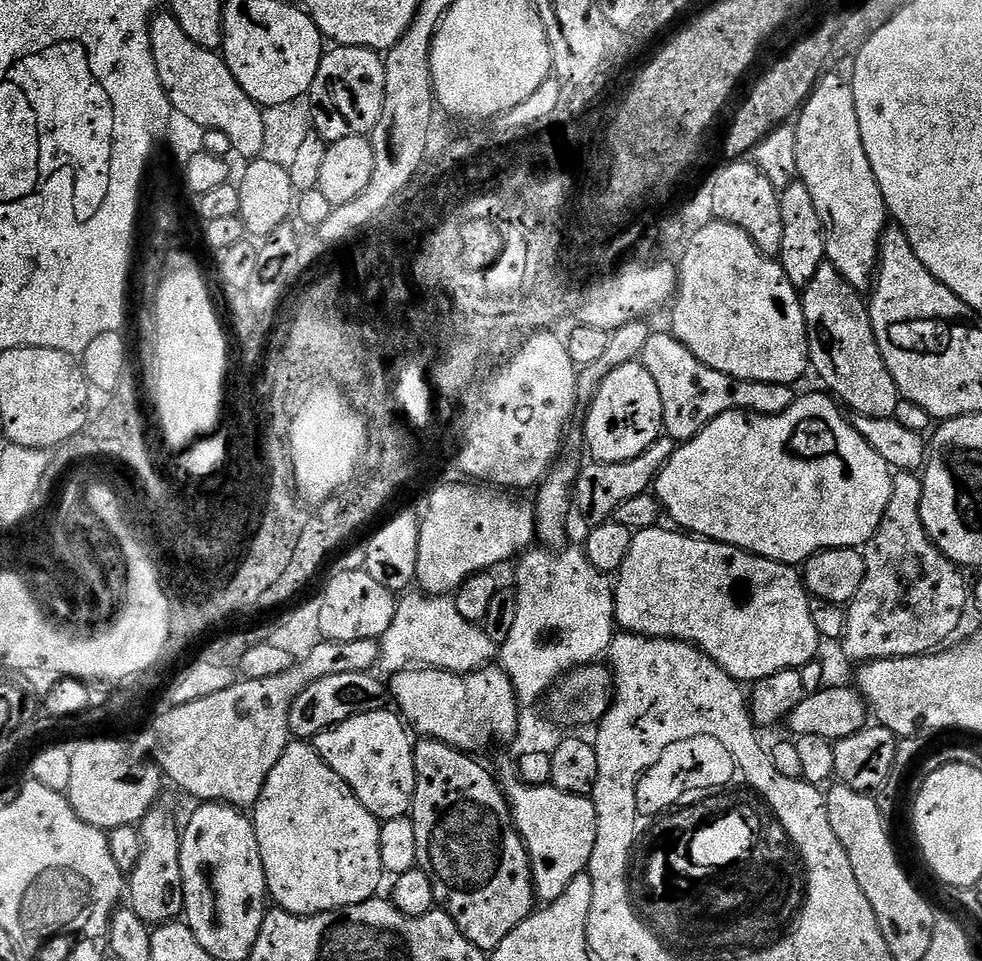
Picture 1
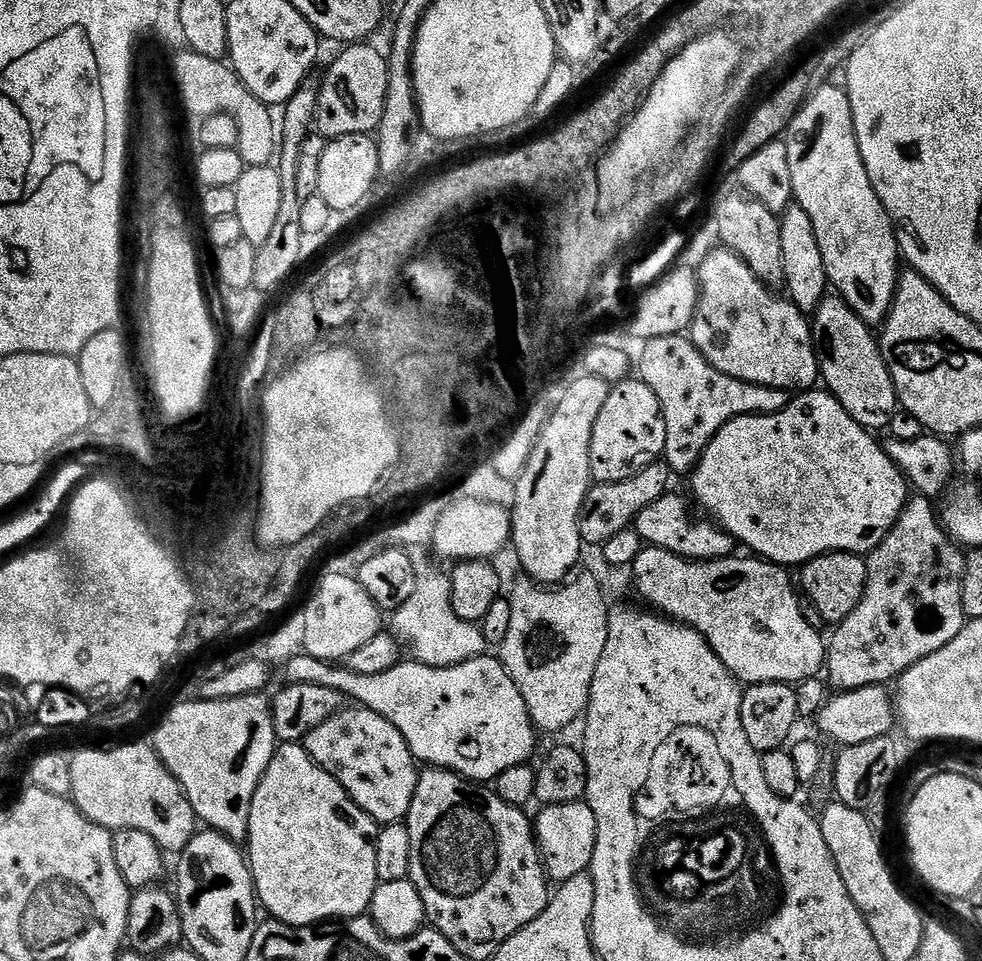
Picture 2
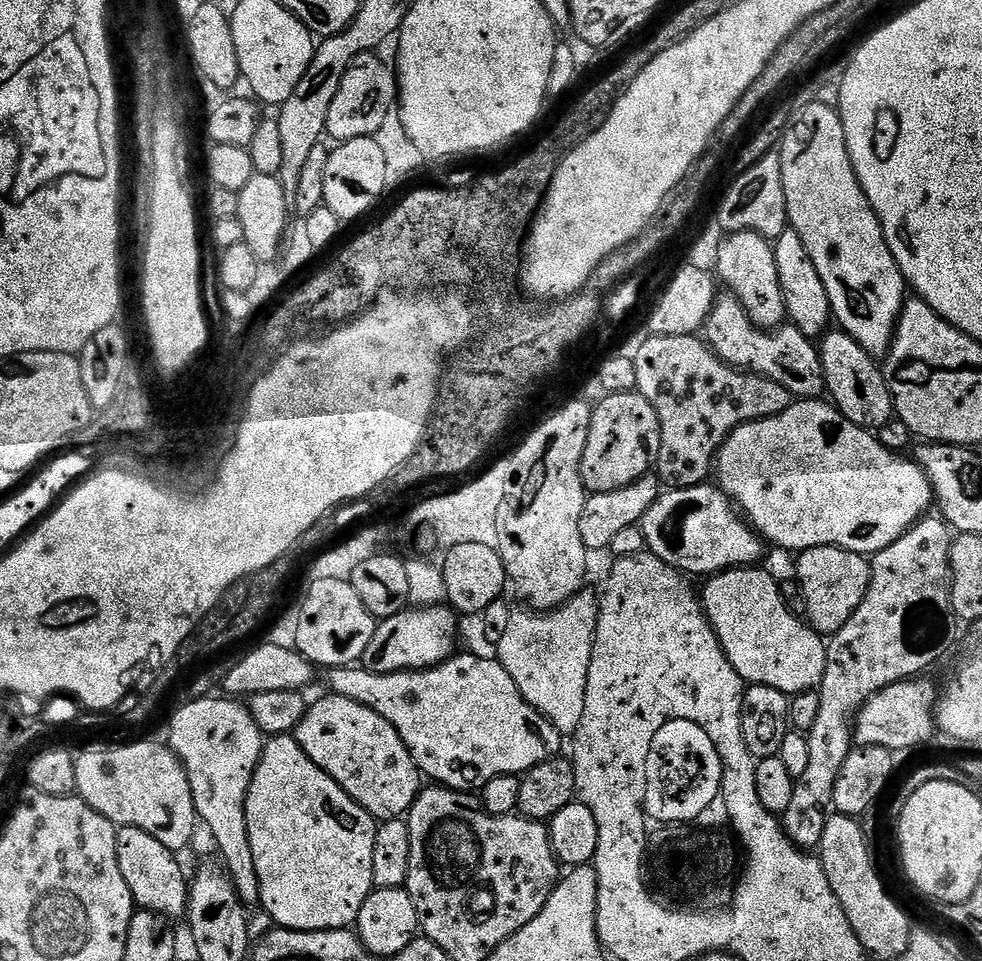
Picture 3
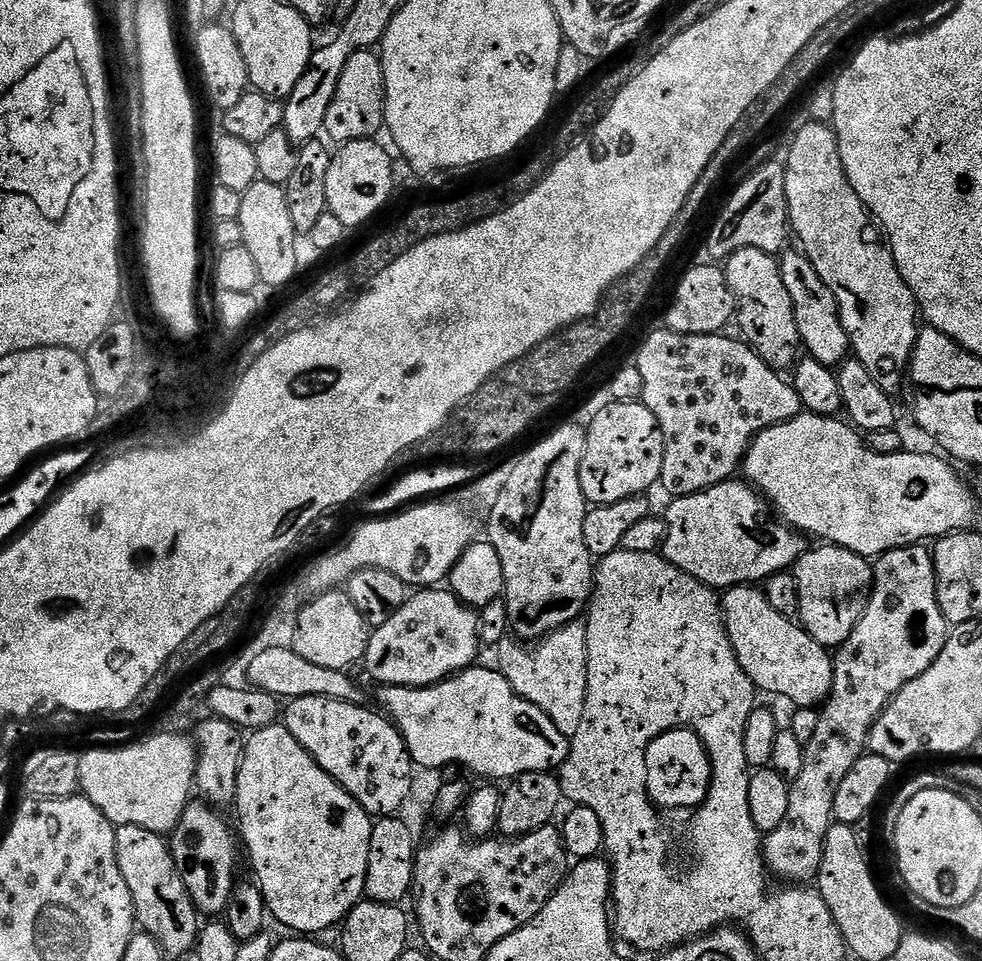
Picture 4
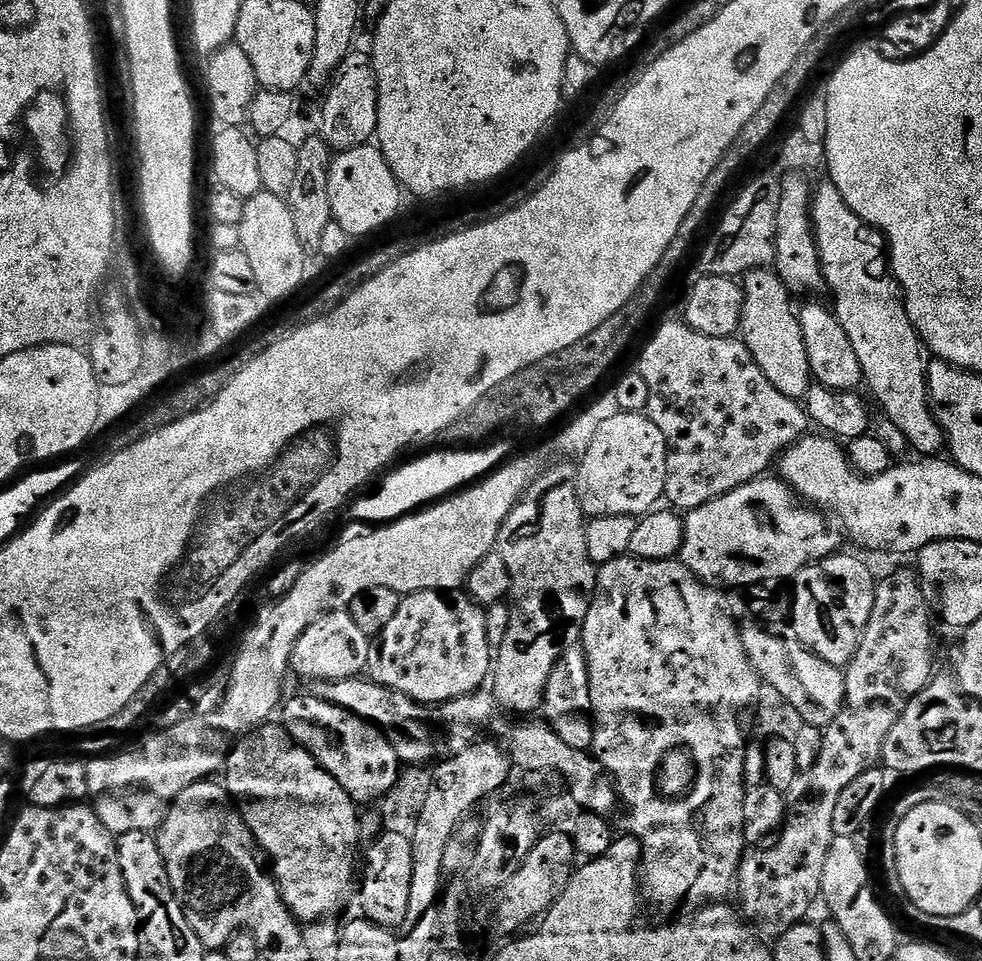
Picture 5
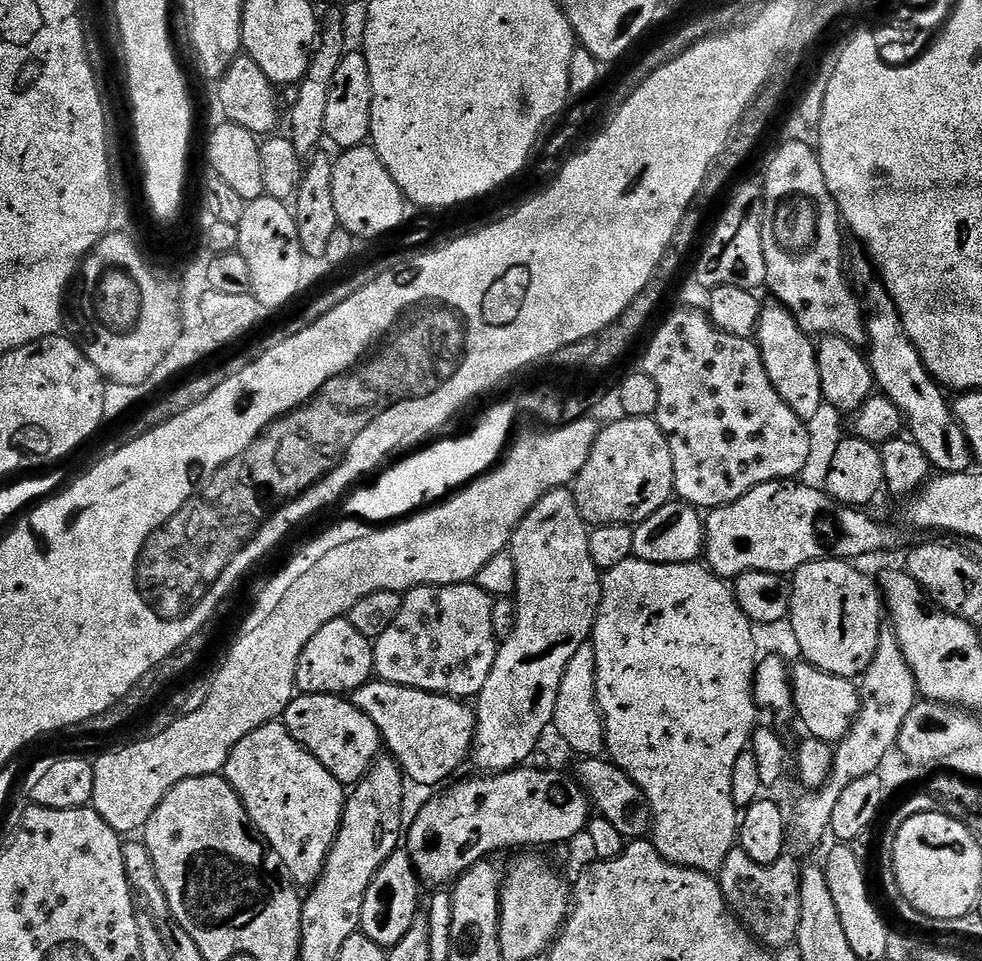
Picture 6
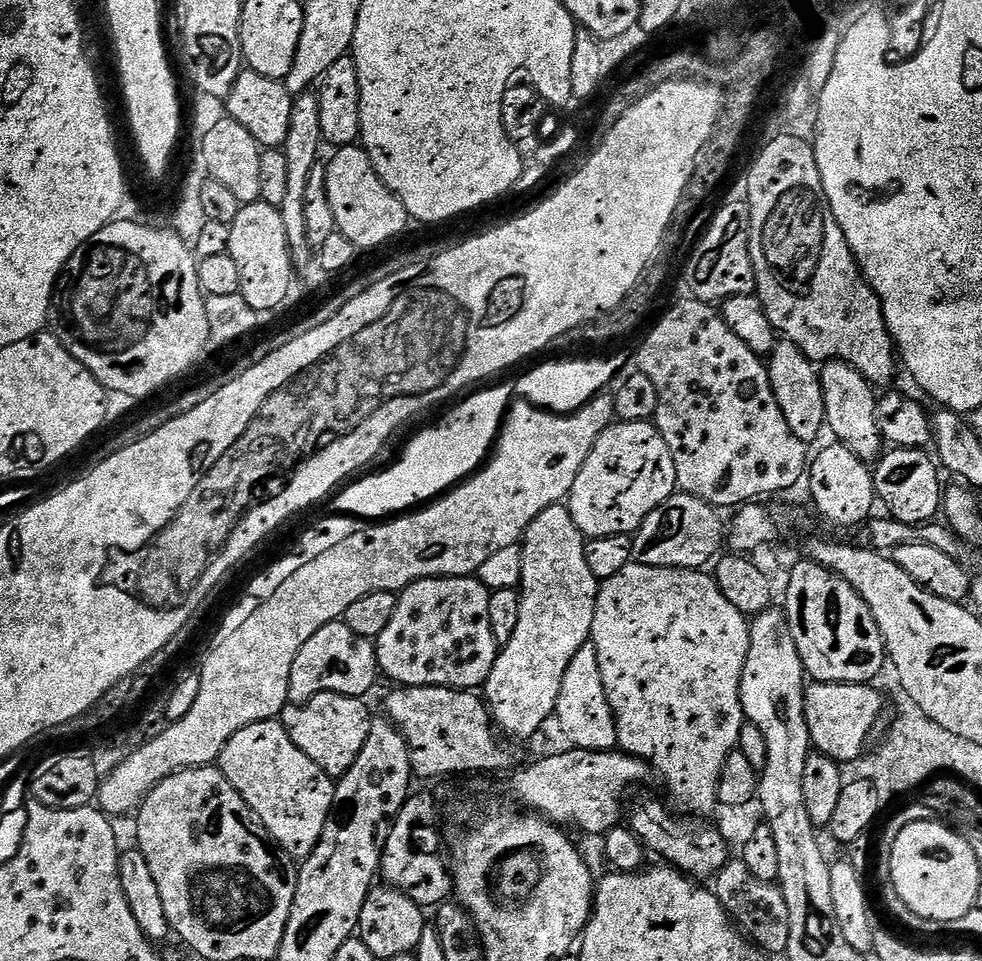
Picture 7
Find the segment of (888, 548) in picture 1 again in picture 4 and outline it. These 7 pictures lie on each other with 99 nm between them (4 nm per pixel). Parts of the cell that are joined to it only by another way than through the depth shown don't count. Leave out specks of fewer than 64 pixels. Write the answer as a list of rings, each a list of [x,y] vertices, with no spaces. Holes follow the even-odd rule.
[[[911,544],[908,548],[890,550],[885,556],[879,557],[874,564],[872,590],[862,618],[854,626],[850,638],[846,638],[846,642],[835,649],[832,689],[819,709],[820,717],[818,727],[814,729],[814,738],[810,738],[810,742],[804,746],[802,774],[791,781],[790,810],[786,810],[782,826],[767,833],[762,840],[764,867],[775,879],[777,876],[780,882],[804,886],[819,877],[826,834],[834,823],[832,811],[836,788],[842,786],[842,778],[850,774],[854,762],[865,755],[870,730],[886,705],[898,694],[898,690],[902,690],[902,686],[906,686],[906,682],[914,682],[918,674],[926,674],[926,670],[930,670],[946,646],[949,631],[949,622],[938,606],[936,571],[931,551],[924,544]]]

